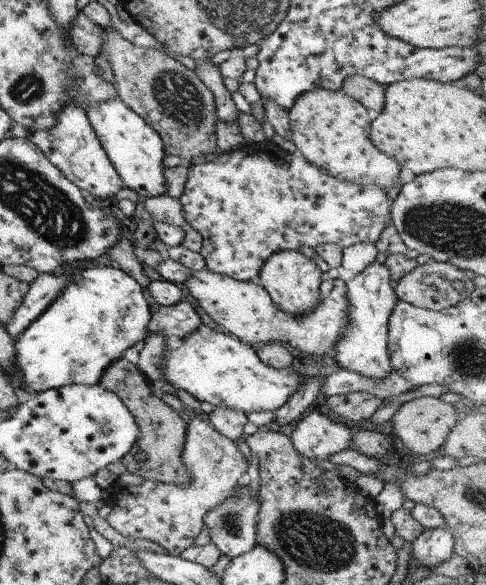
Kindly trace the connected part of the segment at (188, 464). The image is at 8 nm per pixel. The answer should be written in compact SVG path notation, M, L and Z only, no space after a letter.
M191 417L185 426L185 440L181 450L181 464L189 472L187 484L163 484L142 480L140 485L111 484L111 511L105 518L107 524L130 541L145 539L178 557L195 543L203 526L203 516L221 505L231 496L237 480L247 470L247 460L231 440L218 434L205 419Z

